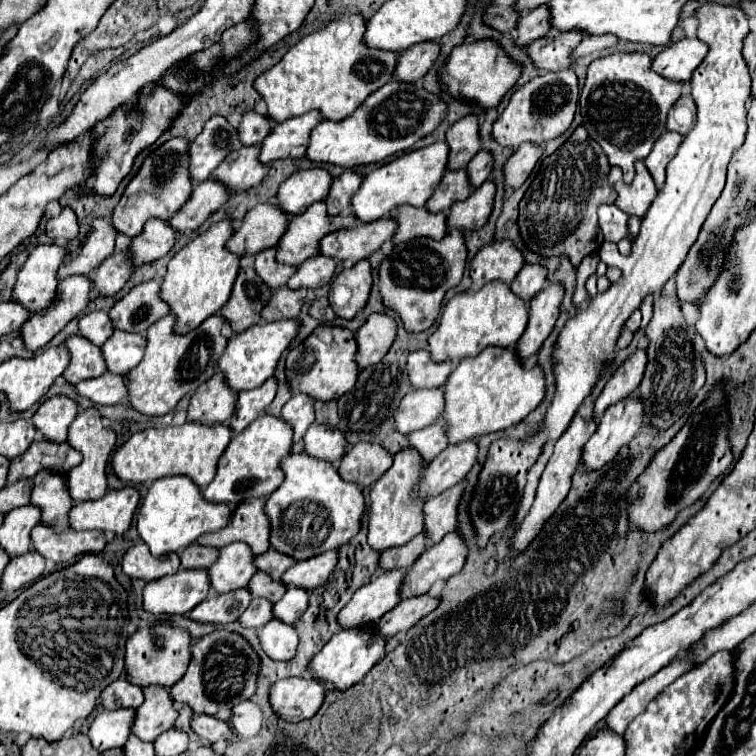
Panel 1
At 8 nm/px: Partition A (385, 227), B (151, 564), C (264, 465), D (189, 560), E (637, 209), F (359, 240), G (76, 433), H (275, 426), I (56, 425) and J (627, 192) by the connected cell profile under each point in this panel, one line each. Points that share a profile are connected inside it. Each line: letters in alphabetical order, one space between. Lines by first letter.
A F
B
C H
D
E J
G
I

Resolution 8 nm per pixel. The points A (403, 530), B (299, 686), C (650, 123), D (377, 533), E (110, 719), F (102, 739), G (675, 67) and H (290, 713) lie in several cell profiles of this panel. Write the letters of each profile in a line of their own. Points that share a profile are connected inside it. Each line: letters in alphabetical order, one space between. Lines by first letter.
A D
B H
C
E F
G

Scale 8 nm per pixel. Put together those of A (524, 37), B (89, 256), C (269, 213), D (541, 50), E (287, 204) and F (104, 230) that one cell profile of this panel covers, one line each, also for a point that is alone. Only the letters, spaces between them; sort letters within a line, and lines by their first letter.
A
B F
C
D
E

